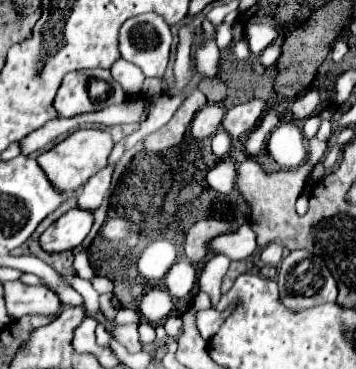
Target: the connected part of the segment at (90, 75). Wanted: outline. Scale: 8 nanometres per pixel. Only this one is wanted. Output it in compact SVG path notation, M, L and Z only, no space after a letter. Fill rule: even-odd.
M81 69L81 71L71 71L63 77L61 87L57 89L57 95L53 99L53 107L59 113L59 117L73 117L79 113L91 113L91 111L101 111L107 105L113 103L123 103L127 95L113 83L113 77L105 69ZM91 79L101 79L109 85L107 99L91 99L89 97L89 81Z

